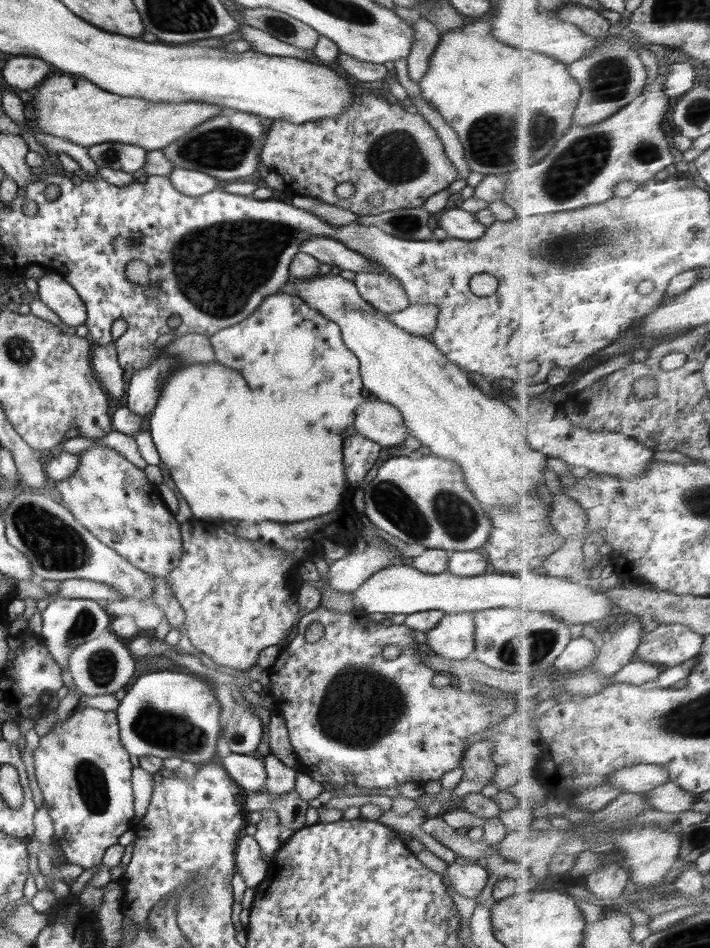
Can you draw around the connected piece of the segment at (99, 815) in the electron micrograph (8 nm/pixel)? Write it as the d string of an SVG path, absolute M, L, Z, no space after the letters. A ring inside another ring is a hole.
M88 706L74 710L66 722L52 727L46 735L35 737L35 740L38 745L34 751L34 772L44 797L44 806L49 808L54 823L52 842L61 848L63 861L92 869L101 864L106 849L117 844L136 819L130 781L133 766L120 740L117 714Z

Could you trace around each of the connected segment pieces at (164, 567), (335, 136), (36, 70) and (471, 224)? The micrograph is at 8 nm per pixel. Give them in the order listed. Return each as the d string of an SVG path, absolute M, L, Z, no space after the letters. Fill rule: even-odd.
M94 446L79 452L77 469L64 480L55 482L55 490L62 496L61 504L68 508L84 528L128 559L136 568L149 575L167 578L180 564L183 555L180 523L168 510L154 510L150 498L154 492L152 486L144 470L136 468L116 450L106 446Z
M366 92L353 96L351 106L338 116L302 124L274 120L267 131L260 160L271 171L282 174L286 184L290 184L287 188L296 194L318 198L326 204L334 204L362 217L369 217L386 211L422 207L429 196L448 189L458 179L459 170L446 158L444 151L436 130L421 114L410 113L405 110L405 105L391 104L384 98ZM342 182L349 182L356 188L351 197L342 199L334 193L334 188ZM378 192L384 200L376 206L368 201L368 196Z
M15 55L2 70L3 79L18 90L34 91L50 75L50 66L41 58Z
M461 208L442 210L437 223L446 230L448 236L460 240L479 239L487 229L472 213Z

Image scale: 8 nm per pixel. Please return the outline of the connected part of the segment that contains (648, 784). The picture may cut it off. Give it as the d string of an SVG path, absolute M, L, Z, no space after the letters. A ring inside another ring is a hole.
M639 764L613 772L609 784L628 792L648 792L670 782L670 771L661 764Z

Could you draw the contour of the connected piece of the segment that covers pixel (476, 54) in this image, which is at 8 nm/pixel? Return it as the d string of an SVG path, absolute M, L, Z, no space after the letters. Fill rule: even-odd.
M476 19L473 24L468 24L462 28L452 29L450 32L441 33L441 39L433 52L432 58L429 60L428 70L424 73L423 79L420 80L419 86L422 98L433 108L436 109L440 116L453 128L464 147L464 155L468 168L474 172L482 174L505 175L512 172L512 169L520 167L532 167L538 162L542 162L550 151L562 140L563 136L568 133L575 124L575 112L579 107L581 96L583 95L583 85L572 76L569 64L550 56L549 54L528 50L516 50L506 46L500 40L496 40L490 32L488 22L482 22Z

